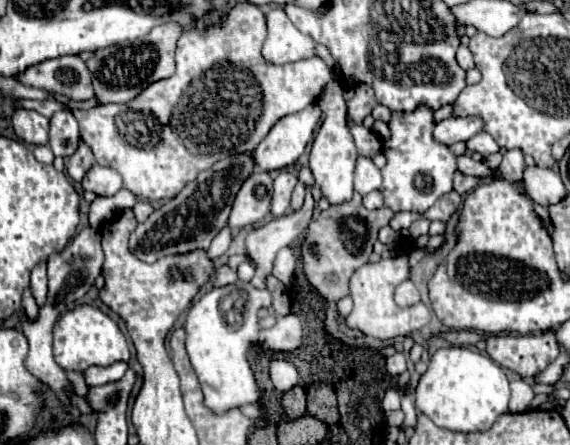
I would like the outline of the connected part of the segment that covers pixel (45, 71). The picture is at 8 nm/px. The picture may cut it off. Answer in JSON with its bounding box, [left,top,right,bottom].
[18,55,94,101]

